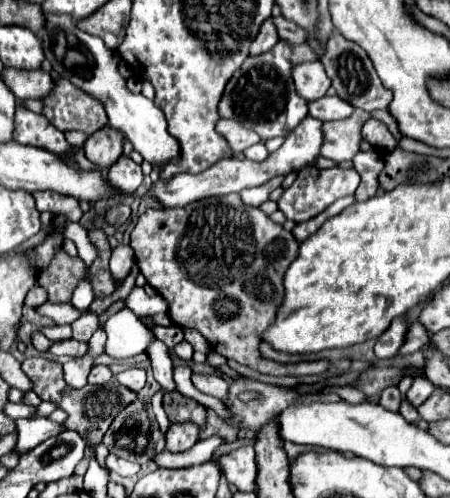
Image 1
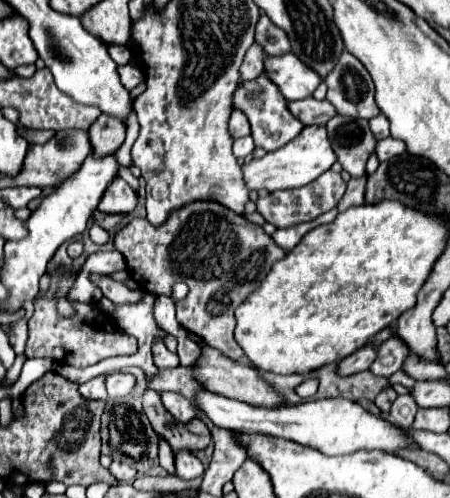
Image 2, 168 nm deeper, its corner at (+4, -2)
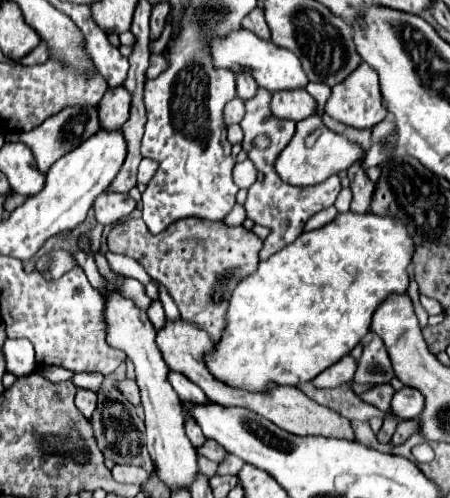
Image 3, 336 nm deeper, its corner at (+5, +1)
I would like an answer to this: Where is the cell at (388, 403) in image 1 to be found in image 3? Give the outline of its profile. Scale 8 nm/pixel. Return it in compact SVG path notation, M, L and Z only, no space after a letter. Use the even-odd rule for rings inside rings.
M385 384L385 386L377 386L377 388L369 388L367 392L361 394L361 400L379 408L381 412L387 412L389 410L389 402L393 398L395 390L391 384Z

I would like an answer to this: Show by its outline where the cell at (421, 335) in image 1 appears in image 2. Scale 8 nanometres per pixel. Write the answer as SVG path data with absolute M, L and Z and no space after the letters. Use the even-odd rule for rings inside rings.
M390 337L388 341L384 341L378 347L378 357L376 357L374 365L370 367L370 371L374 371L374 375L386 375L388 377L388 375L402 369L406 355L408 355L408 345L404 343L404 339Z

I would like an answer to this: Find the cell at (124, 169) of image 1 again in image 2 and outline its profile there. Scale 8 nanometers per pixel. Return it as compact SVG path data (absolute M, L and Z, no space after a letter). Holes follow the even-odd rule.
M116 177L112 185L108 185L98 203L98 209L104 213L130 213L134 207L136 207L136 193L122 177Z

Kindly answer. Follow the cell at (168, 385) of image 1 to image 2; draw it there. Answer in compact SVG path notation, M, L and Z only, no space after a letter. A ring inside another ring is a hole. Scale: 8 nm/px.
M162 391L160 395L162 395L164 407L166 407L178 421L186 423L186 421L190 421L192 417L196 417L190 401L186 401L182 395L178 395L178 393L174 393L174 391Z

